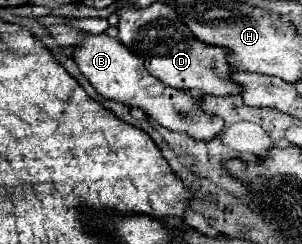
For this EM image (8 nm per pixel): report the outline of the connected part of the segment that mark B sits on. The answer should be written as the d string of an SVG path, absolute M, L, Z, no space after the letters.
M86 32L86 36L80 36L78 44L74 46L72 58L78 64L80 72L96 88L96 92L100 92L110 100L116 100L128 106L138 106L168 130L186 132L196 140L210 140L216 134L220 134L220 130L224 128L222 118L206 116L188 92L180 88L170 88L162 84L158 78L154 78L152 74L148 74L148 70L144 68L138 56L134 56L122 42L106 36L104 32L102 34Z

